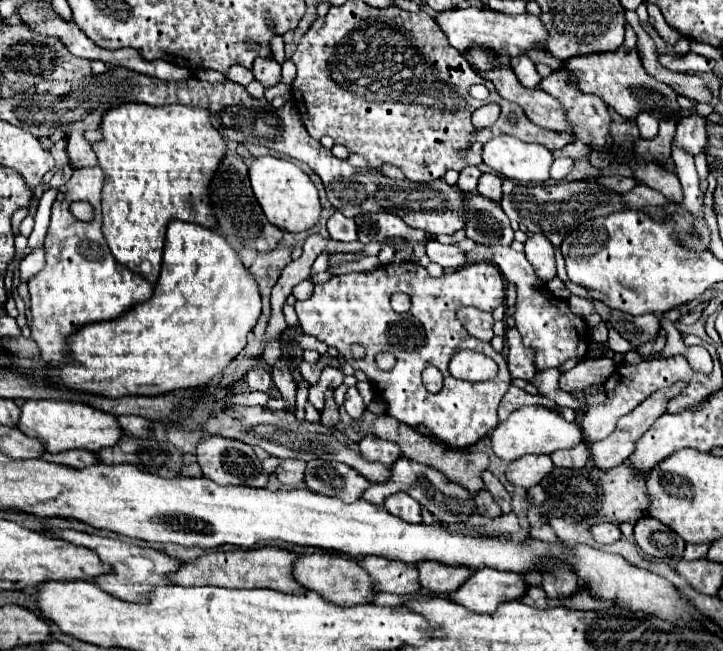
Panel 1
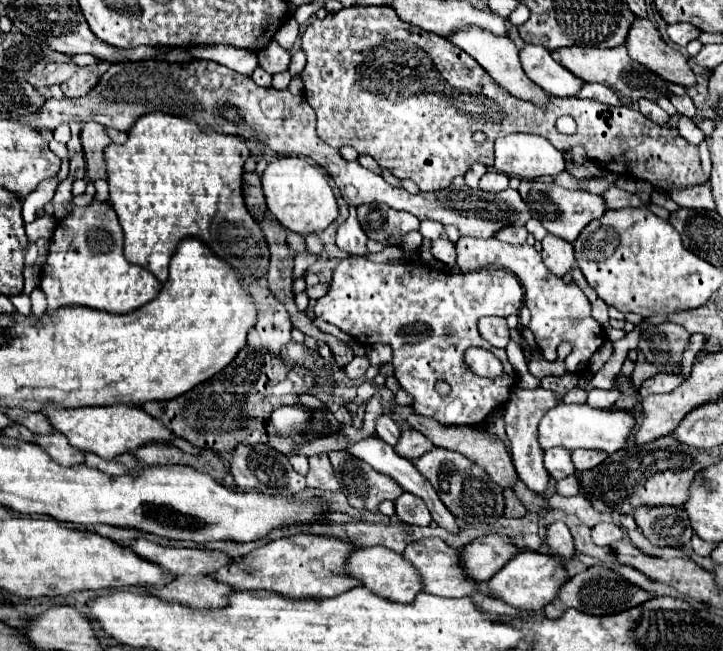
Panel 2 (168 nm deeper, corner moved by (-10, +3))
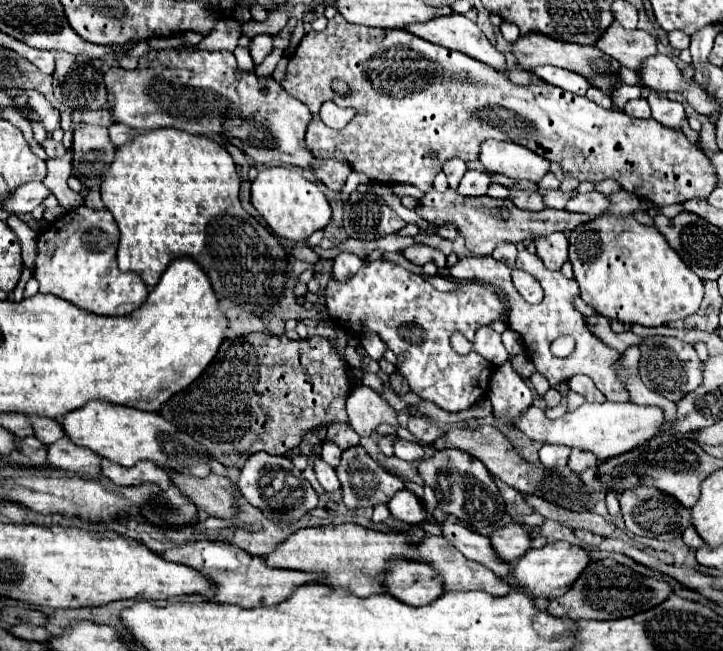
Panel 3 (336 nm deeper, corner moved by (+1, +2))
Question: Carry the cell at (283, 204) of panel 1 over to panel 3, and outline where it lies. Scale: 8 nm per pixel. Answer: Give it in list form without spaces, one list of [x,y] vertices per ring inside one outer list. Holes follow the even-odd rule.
[[[280,166],[264,168],[258,172],[258,178],[252,182],[252,206],[276,236],[292,242],[310,238],[316,230],[326,228],[332,218],[330,204],[320,188],[314,182],[308,182],[300,172]]]

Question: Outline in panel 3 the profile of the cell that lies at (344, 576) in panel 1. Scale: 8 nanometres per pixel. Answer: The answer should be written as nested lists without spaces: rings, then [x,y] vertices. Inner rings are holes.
[[[396,558],[386,572],[386,588],[388,594],[410,606],[426,606],[444,594],[444,580],[424,562]]]

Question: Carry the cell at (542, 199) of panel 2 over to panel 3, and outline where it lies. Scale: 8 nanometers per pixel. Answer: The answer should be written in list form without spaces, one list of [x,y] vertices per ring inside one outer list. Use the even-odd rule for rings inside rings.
[[[510,190],[508,200],[512,200],[512,204],[520,210],[542,210],[544,208],[542,196],[538,192],[528,194],[528,192],[522,192],[522,190]]]

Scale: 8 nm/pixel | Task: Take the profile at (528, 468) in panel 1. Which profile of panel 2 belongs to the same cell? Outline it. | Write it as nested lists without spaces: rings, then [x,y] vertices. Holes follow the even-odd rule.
[[[555,447],[555,449],[547,449],[543,453],[545,459],[545,469],[553,479],[563,479],[573,475],[575,467],[571,463],[571,453],[563,447]]]

